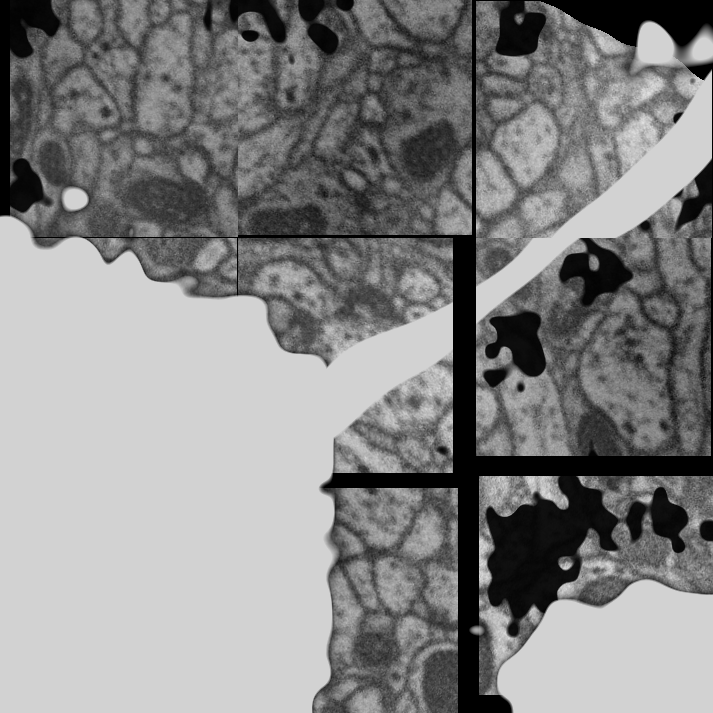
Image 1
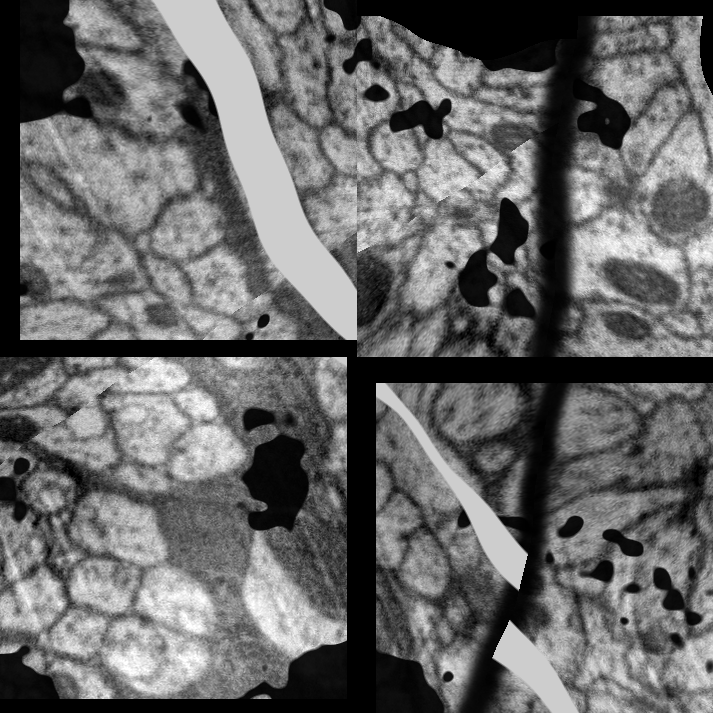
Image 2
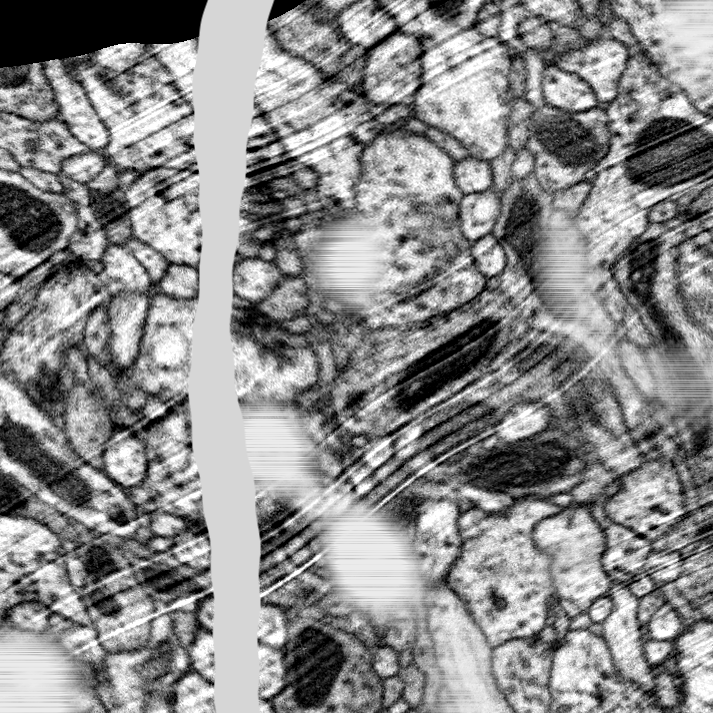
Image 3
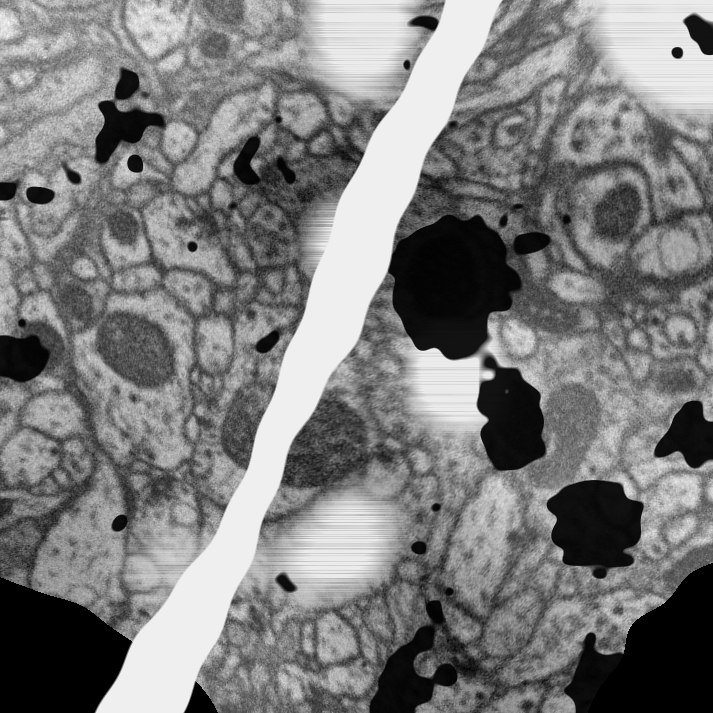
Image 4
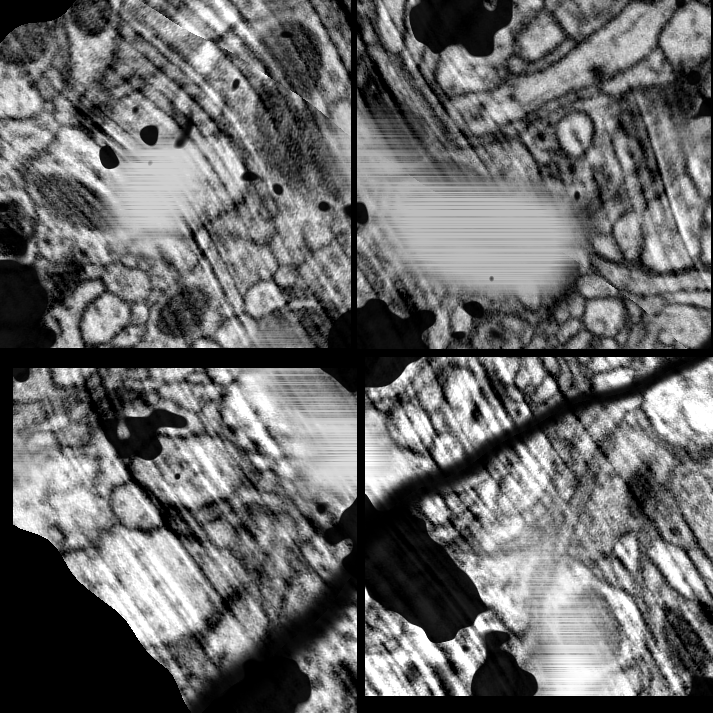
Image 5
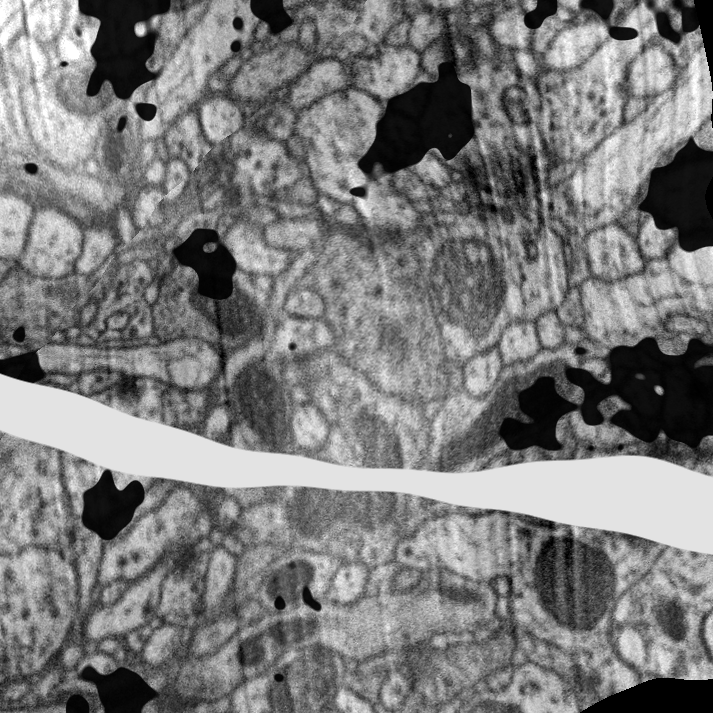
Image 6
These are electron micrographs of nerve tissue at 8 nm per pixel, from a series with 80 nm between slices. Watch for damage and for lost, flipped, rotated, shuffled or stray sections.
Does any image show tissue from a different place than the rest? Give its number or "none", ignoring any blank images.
2

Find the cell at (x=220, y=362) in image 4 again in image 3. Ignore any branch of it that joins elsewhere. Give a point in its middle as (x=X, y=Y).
(x=252, y=279)

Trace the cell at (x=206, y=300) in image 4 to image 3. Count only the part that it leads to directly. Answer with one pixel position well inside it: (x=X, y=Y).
(x=180, y=281)

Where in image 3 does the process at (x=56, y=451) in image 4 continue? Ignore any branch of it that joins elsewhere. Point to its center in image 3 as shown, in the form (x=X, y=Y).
(x=117, y=51)

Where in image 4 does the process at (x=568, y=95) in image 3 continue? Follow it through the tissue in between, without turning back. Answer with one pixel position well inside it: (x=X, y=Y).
(x=335, y=638)

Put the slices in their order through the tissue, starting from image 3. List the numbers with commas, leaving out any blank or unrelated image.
3, 1, 6, 5, 4

